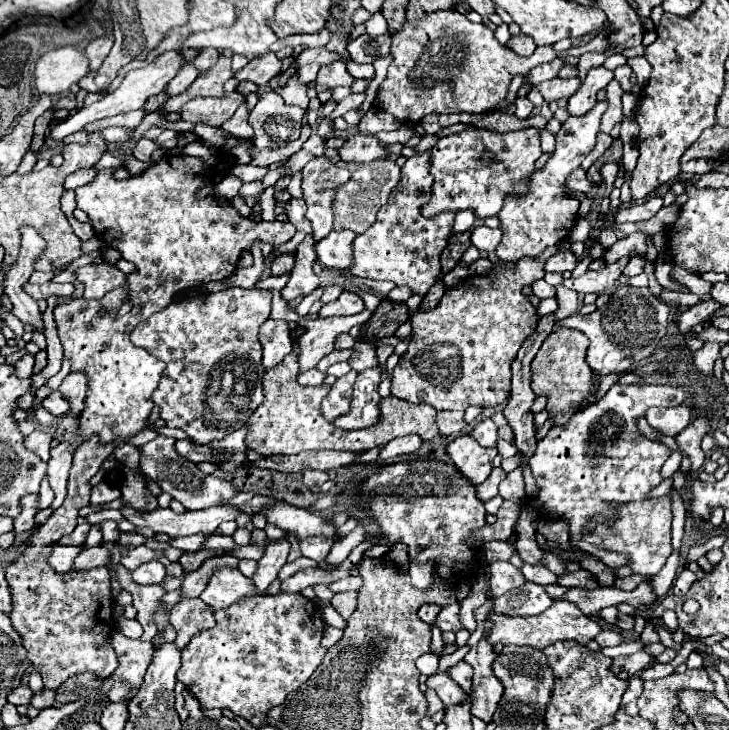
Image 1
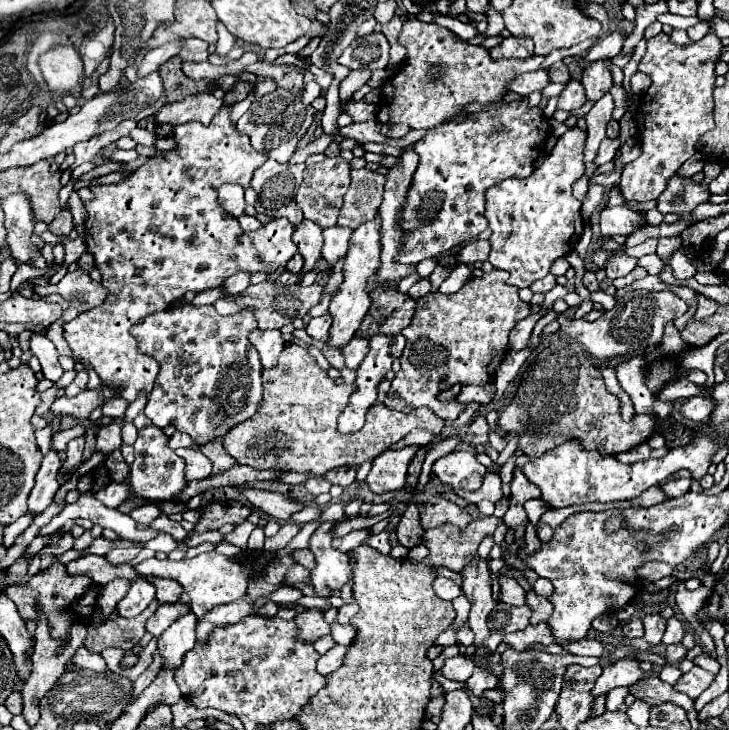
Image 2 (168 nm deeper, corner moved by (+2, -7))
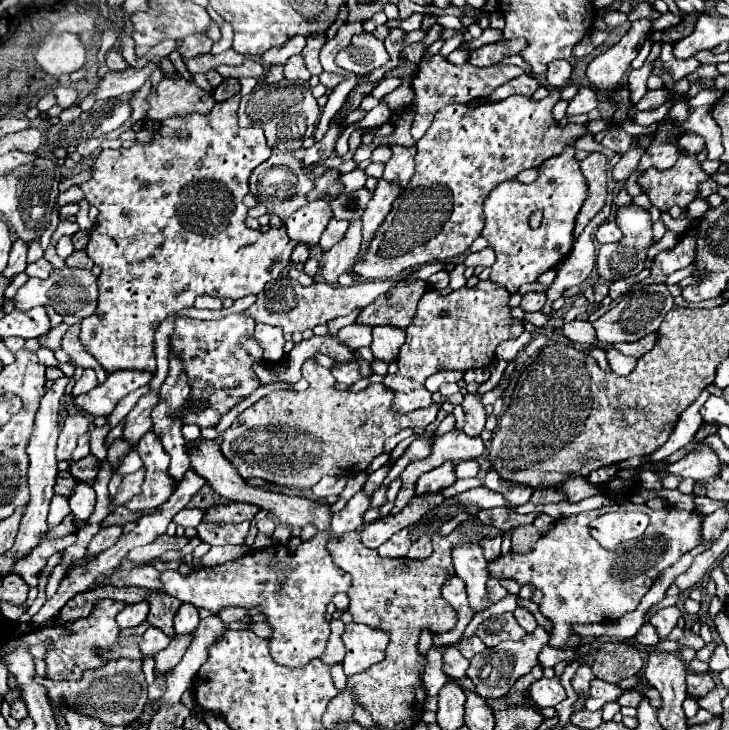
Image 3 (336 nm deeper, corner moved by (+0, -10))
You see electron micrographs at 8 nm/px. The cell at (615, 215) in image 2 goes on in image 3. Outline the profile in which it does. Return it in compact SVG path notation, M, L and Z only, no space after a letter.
M605 221L603 225L599 225L595 237L599 243L617 243L623 239L623 233L615 221Z

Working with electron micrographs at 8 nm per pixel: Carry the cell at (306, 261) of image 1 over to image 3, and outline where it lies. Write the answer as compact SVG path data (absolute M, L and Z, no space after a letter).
M309 203L295 211L285 221L285 227L291 239L295 239L297 243L305 243L309 249L313 249L319 243L321 233L325 231L331 217L331 207L325 207L325 203Z

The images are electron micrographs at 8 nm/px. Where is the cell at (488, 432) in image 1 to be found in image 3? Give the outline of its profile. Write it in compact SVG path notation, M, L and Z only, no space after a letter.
M465 395L465 399L463 399L463 409L465 409L465 413L467 413L467 421L465 421L465 433L467 435L471 435L471 437L479 437L481 435L481 431L485 429L485 419L487 419L487 415L485 415L485 409L483 409L483 405L481 405L481 401L479 401L479 395Z

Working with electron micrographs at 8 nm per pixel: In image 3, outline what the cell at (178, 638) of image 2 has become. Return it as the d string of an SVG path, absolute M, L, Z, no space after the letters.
M183 603L175 615L175 635L187 635L193 633L193 627L199 623L199 613L197 607L191 603Z

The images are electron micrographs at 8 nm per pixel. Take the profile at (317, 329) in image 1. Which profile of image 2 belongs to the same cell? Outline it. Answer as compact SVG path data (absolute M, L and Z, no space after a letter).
M377 214L375 220L361 224L351 236L351 248L345 256L345 266L343 266L345 278L343 278L343 284L339 286L339 294L331 300L331 306L329 306L329 314L333 318L329 344L337 346L337 348L343 348L355 336L355 332L359 330L359 326L371 306L369 292L367 292L367 280L369 280L369 276L373 276L379 270L379 228L381 228L381 224L379 224L379 214Z

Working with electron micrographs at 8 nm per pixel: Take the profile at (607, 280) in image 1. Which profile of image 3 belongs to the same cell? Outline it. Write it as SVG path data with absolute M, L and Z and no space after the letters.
M629 205L629 207L619 207L615 213L615 221L621 227L621 231L625 233L623 241L619 243L607 243L601 245L597 251L597 271L601 275L601 279L605 281L619 281L619 279L627 279L637 275L643 267L645 267L645 255L647 255L647 247L651 245L651 217L649 211Z

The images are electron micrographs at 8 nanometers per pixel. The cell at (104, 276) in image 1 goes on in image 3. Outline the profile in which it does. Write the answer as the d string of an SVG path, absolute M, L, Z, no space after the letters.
M63 267L61 271L53 271L49 279L29 279L13 297L15 307L25 311L37 305L51 305L57 313L61 315L75 315L79 319L85 319L95 313L97 309L97 297L99 297L99 287L97 287L97 277L87 271L87 269L71 269Z

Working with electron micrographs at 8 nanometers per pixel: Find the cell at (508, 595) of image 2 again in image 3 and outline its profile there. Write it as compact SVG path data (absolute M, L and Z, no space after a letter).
M517 607L517 609L513 611L513 615L517 617L517 623L521 623L521 627L525 627L527 633L533 633L533 631L535 631L537 621L535 621L535 617L533 617L525 607Z

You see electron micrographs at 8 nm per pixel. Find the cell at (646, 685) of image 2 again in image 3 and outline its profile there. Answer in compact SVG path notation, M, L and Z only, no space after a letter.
M625 691L619 699L617 699L617 703L619 705L629 705L629 707L639 707L639 703L643 701L643 695L639 693L639 691Z

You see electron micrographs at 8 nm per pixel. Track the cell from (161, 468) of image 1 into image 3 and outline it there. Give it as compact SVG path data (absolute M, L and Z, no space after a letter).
M147 431L139 439L137 451L145 463L147 473L141 493L127 503L127 509L141 511L161 507L177 487L177 481L169 475L169 453L163 449L161 439L153 431Z

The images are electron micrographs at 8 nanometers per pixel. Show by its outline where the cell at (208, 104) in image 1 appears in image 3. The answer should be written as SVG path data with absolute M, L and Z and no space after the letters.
M165 77L159 87L157 95L149 95L149 119L163 121L175 115L189 115L189 113L211 113L215 99L211 93L203 91L193 81L185 81L183 77Z

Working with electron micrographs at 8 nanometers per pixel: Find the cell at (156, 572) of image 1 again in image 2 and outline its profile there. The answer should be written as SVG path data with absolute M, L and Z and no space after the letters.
M139 576L139 578L131 584L127 596L117 604L117 614L123 616L123 618L133 618L133 616L141 614L141 612L149 606L149 602L151 602L153 598L155 598L155 588L153 588L153 584L149 584L143 576Z

